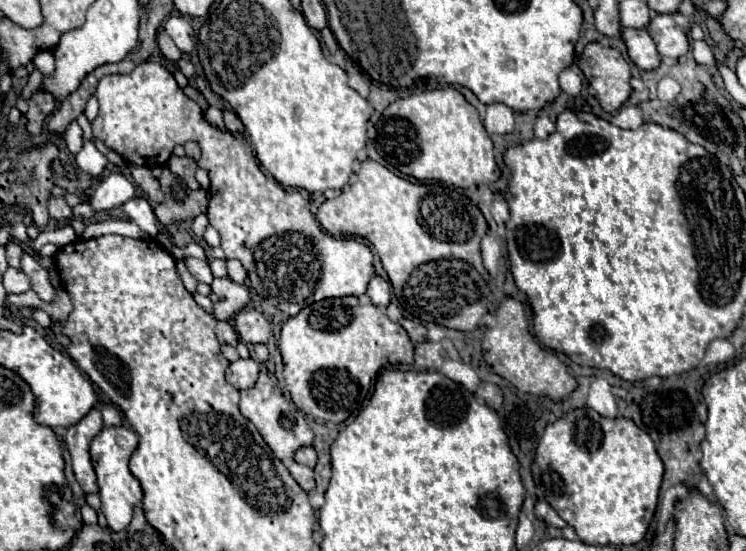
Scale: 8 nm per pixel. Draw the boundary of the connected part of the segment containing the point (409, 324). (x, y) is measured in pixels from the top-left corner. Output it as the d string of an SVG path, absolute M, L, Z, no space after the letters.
M402 318L400 320L400 326L406 328L406 332L408 332L408 336L410 336L412 342L426 342L426 328L422 324L416 324L412 320Z

